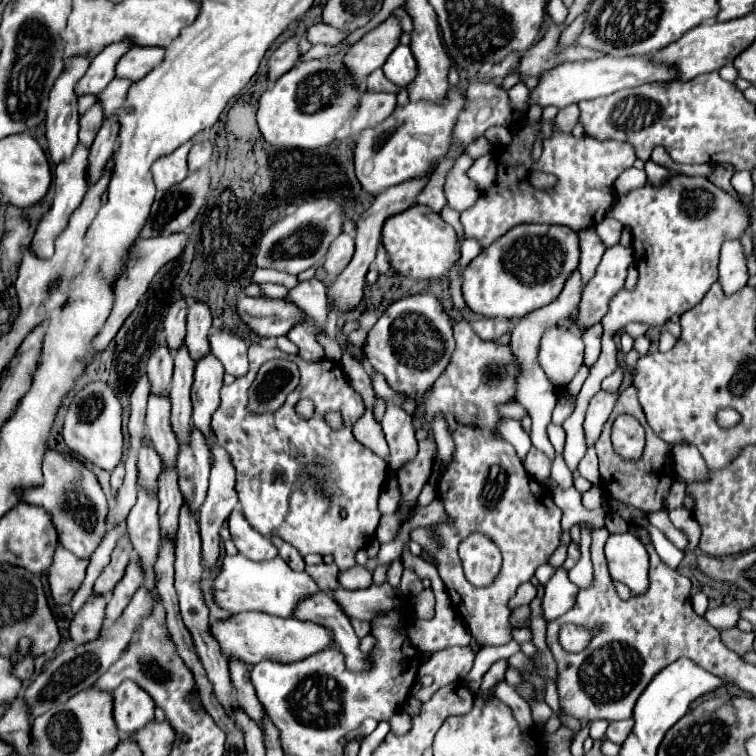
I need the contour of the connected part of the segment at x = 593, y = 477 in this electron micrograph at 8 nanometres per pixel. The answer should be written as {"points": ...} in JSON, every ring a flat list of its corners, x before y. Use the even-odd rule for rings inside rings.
{"points":[[589,448,587,450,587,456,581,460,581,464,579,464,579,474,583,476,583,478,587,478,589,482,593,482,593,484,597,484,597,482,601,482,601,480,597,480,597,454,595,454,595,448]]}

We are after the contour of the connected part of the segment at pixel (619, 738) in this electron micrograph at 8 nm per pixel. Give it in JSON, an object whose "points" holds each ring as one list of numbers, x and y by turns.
{"points":[[629,718,629,720,611,722,609,728,607,728,607,732,605,732,605,738,611,740,611,742,615,742,615,744,623,744,625,738,629,736,631,728,633,728,633,720,631,720,631,718]]}

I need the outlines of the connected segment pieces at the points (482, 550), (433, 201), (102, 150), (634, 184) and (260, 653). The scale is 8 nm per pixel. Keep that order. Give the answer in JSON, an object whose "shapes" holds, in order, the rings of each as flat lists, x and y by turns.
{"shapes":[[[469,536,459,546,459,556,463,562,465,576,471,580,471,584,487,586,495,576,499,574,499,548,487,540,487,536]],[[445,159,444,165,439,165,431,175,428,184,423,188,423,192,417,196,417,204,429,206,433,212,441,212,445,206,444,184,446,176,454,165,454,159]],[[111,116,109,120,105,120,105,124,101,126,101,130,99,130,99,134,97,134,97,138,91,146,89,168,87,168,87,186,93,186,101,178,101,174,105,170,105,164,109,162,109,158,115,152,117,134,119,134,117,116]],[[629,168,629,170,625,170,625,172,619,176,619,180,615,182,615,190,617,190,617,194,627,194,627,192,631,192,631,190,643,188,645,184,647,184,645,172,639,170,639,168]],[[241,612,229,620,217,620,211,624,213,636,219,640,223,654,227,658,235,656,237,660,245,660,245,664,259,664,263,660,275,662,299,662,305,660,333,642,333,632,325,626,313,622,301,622,297,618,281,618,269,616,263,612]]]}

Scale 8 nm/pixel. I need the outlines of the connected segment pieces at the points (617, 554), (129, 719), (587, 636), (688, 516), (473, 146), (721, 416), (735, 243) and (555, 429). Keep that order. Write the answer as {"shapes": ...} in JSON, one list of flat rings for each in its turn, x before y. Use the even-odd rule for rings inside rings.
{"shapes":[[[611,534,605,542,605,558,613,580,631,588,633,596,643,594,649,584,649,556,645,546,631,534]],[[123,682,119,688,115,688,113,696,115,696,113,716,121,732,133,734,151,720,155,720,153,698,135,682]],[[567,624,559,632,559,644,567,652,579,652,579,650,585,650,589,646,591,637,592,632,587,630,587,628]],[[680,507,669,511,668,515,672,524,677,526,681,532,685,532,685,536,689,540,689,544,685,548,685,554,695,552,695,548,699,544,699,538,701,538,701,532,699,532,699,524,695,524,695,520,693,520,692,512]],[[481,136,481,138,475,138,475,142,471,142,471,144,463,146,463,148,465,148,465,152,471,154,473,158,479,158,479,156,483,156,483,154,489,152,491,142,489,142,485,136]],[[732,408,720,409,716,415,718,425,723,428,735,426,739,423,740,419,740,414]],[[725,240,721,246,721,258,719,258,719,278,717,282,723,288,725,296,731,296,733,292,741,290,747,284,747,264,743,256,743,248,739,240]],[[549,424,547,426,547,434,549,434,549,440,553,444,553,448,557,450,557,454,561,454,563,450,563,442,565,442,565,430,559,426,559,424]]]}

